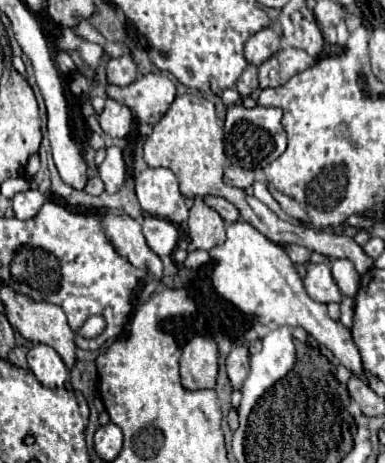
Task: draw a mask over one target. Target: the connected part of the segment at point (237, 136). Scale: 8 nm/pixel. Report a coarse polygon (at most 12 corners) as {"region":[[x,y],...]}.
{"region":[[227,108],[225,154],[247,170],[287,148],[281,108]]}

